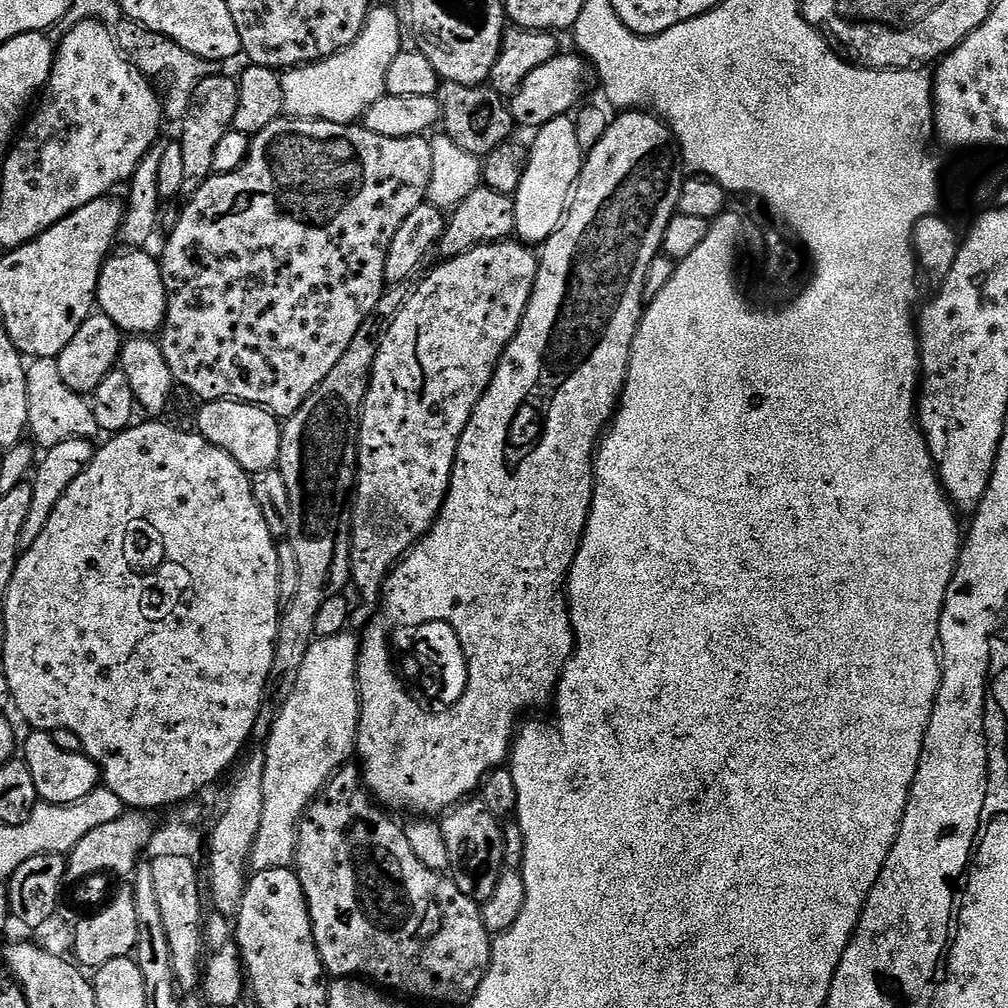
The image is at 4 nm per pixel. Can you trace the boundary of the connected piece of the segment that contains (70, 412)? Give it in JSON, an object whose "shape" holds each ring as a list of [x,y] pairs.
{"shape":[[[55,357],[33,359],[27,365],[25,372],[27,374],[28,430],[31,436],[33,434],[35,438],[33,441],[38,446],[40,444],[47,450],[72,437],[93,439],[99,435],[100,431],[94,419],[91,403],[62,382],[62,374],[59,373]]]}

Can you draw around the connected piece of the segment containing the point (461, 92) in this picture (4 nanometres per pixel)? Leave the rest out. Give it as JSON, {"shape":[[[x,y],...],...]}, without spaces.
{"shape":[[[441,83],[438,89],[440,115],[442,117],[442,132],[462,150],[485,158],[491,152],[513,139],[514,121],[512,109],[506,103],[505,97],[499,96],[490,86],[462,86],[461,84]]]}

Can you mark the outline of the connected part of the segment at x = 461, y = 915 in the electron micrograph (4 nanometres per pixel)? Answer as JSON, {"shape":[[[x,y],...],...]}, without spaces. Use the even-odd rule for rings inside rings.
{"shape":[[[438,875],[432,900],[436,900],[436,932],[428,932],[428,940],[420,940],[420,964],[424,968],[416,964],[416,976],[429,971],[431,979],[452,980],[452,996],[441,996],[438,1002],[465,1005],[476,996],[484,980],[492,955],[492,936],[485,928],[481,907],[462,894],[451,877]],[[428,960],[432,960],[432,968],[428,968]]]}

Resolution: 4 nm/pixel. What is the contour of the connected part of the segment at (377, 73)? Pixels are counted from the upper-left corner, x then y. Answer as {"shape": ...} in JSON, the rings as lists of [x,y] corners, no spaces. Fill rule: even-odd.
{"shape":[[[373,7],[362,34],[349,48],[283,73],[283,111],[298,120],[356,124],[368,108],[386,95],[387,71],[401,51],[399,18],[388,8]]]}

